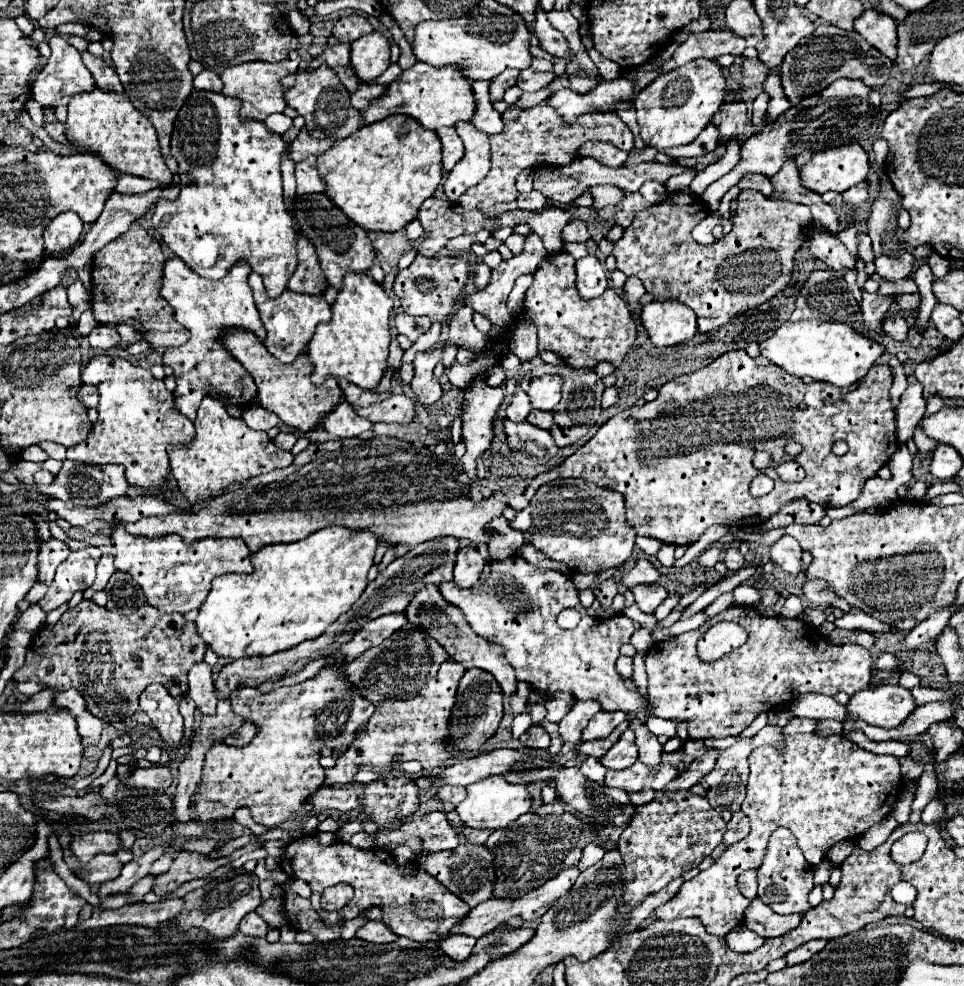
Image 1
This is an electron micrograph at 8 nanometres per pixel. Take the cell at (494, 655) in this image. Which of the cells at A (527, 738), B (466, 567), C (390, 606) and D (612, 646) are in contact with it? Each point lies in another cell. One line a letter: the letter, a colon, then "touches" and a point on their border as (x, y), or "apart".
A: apart
B: apart
C: touches (416, 591)
D: touches (477, 633)

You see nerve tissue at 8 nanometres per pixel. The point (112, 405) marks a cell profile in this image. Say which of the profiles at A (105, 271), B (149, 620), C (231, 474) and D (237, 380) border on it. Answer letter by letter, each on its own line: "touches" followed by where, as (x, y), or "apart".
A: apart
B: apart
C: touches (179, 445)
D: touches (179, 411)

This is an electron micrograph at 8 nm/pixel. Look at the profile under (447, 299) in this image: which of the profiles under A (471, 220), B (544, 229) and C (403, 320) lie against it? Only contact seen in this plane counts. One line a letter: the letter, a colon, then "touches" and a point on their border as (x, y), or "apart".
A: touches (427, 256)
B: apart
C: touches (419, 315)

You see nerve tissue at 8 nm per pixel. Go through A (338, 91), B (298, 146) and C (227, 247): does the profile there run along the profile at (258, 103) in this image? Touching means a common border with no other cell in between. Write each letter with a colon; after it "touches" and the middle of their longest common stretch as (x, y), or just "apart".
A: touches (284, 85)
B: apart
C: touches (240, 109)

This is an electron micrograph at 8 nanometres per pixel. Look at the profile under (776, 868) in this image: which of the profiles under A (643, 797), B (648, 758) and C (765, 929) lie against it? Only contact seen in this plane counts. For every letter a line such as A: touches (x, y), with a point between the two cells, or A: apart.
A: apart
B: apart
C: touches (775, 911)

